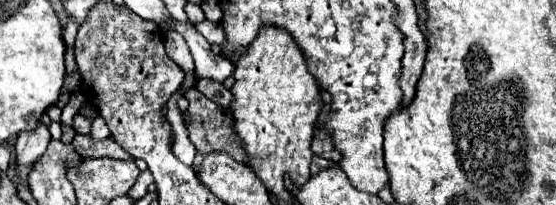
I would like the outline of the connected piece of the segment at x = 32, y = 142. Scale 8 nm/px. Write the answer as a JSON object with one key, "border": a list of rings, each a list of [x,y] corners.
{"border":[[[38,122],[38,126],[32,132],[18,134],[16,164],[18,164],[18,174],[24,182],[26,182],[28,166],[32,166],[32,162],[46,150],[48,142],[50,142],[50,132],[42,122]]]}

